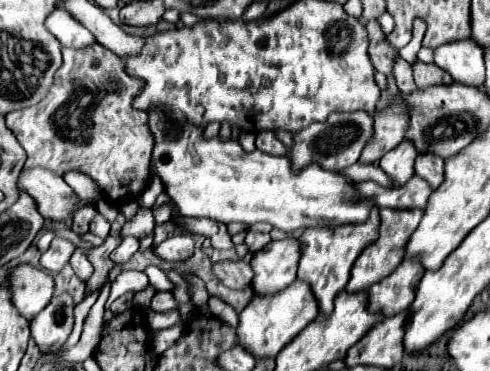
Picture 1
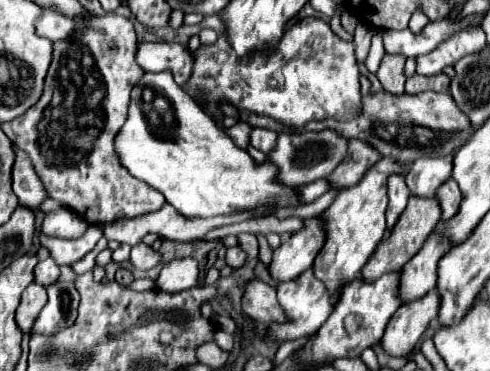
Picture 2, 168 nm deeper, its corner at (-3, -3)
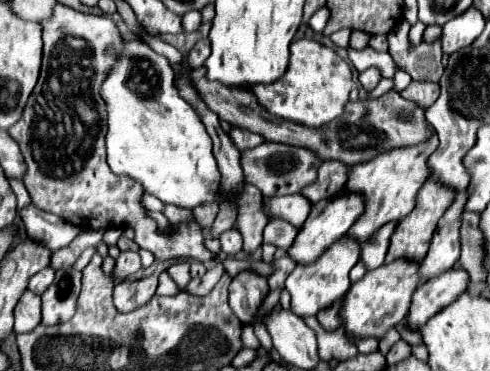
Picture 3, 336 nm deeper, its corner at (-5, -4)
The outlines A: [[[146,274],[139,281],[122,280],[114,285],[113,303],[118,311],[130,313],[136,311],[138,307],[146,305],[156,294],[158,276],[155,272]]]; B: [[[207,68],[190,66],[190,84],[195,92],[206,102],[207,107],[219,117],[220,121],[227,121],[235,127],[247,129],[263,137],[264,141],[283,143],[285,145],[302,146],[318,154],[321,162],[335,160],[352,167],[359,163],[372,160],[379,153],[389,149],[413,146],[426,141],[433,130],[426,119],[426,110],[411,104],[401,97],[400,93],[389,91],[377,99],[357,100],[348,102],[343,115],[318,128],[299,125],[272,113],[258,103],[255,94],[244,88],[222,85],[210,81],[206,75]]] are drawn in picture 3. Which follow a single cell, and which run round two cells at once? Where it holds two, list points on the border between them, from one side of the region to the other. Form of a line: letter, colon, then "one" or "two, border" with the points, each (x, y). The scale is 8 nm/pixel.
A: one
B: one

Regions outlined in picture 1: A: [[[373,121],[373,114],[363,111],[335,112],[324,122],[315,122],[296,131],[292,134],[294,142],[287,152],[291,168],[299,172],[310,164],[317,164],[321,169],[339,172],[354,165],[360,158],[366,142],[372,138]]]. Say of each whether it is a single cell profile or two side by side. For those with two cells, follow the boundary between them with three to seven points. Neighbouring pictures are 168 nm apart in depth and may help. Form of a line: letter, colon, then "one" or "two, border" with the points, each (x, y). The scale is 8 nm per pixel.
A: one

